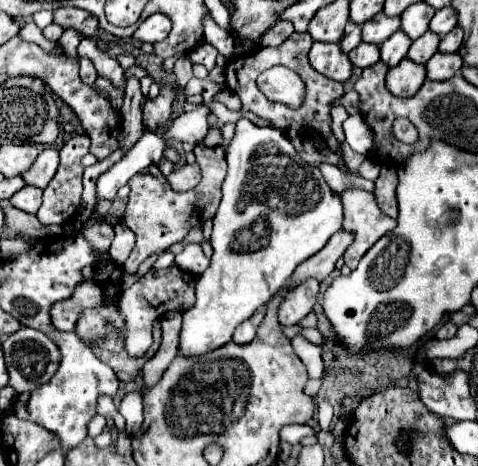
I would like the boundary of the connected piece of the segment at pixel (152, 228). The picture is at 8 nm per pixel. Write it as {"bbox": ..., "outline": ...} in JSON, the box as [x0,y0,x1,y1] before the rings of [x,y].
{"bbox":[123,127,227,273],"outline":[[[211,127],[207,137],[195,145],[193,153],[197,157],[197,163],[201,167],[203,179],[201,183],[185,193],[175,193],[167,185],[161,185],[161,171],[157,165],[149,165],[147,169],[139,171],[135,177],[129,179],[131,195],[127,201],[123,223],[135,231],[137,243],[129,255],[129,259],[123,263],[127,273],[137,273],[137,267],[141,261],[145,261],[153,253],[163,253],[173,243],[179,243],[195,221],[211,219],[217,211],[217,205],[221,201],[221,183],[227,175],[227,161],[225,161],[225,149],[227,141],[221,135],[219,127]]]}

